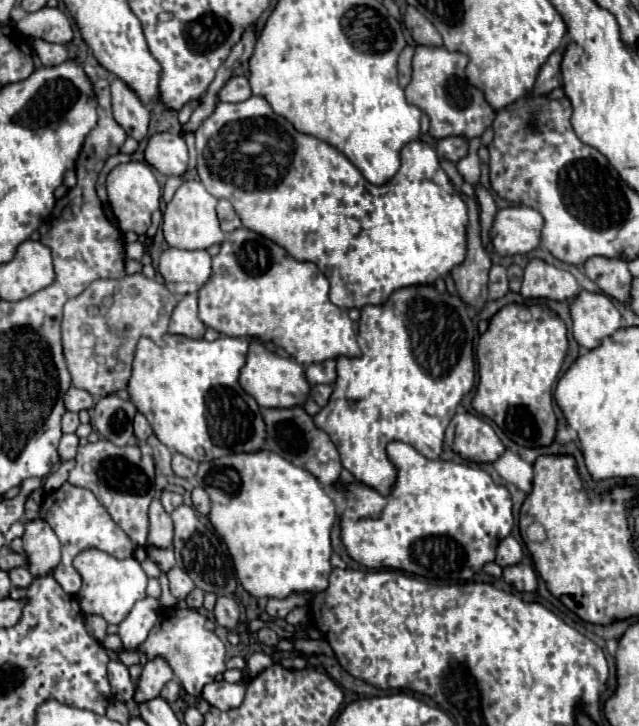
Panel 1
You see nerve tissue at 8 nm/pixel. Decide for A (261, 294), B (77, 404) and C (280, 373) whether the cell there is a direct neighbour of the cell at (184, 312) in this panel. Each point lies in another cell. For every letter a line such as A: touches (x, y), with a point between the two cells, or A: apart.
A: touches (197, 311)
B: apart
C: apart

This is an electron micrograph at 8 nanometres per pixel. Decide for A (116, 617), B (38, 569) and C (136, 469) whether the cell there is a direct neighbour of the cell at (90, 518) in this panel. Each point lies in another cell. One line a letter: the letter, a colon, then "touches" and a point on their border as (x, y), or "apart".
A: touches (97, 549)
B: touches (57, 539)
C: touches (105, 509)

